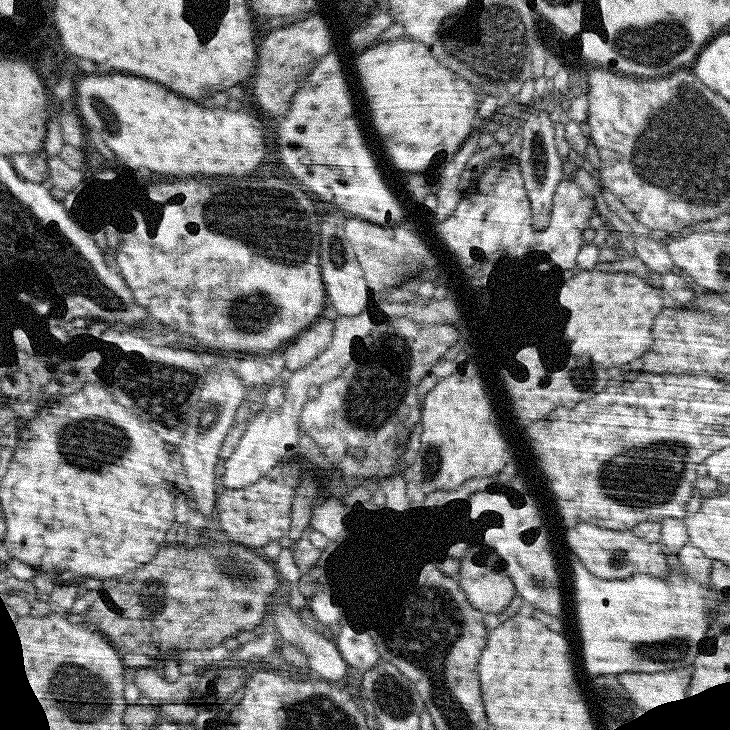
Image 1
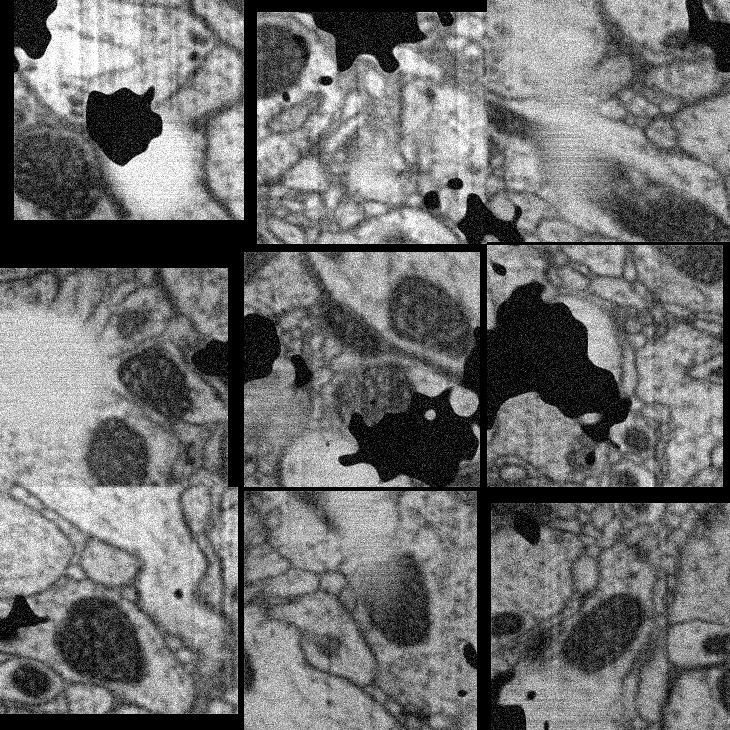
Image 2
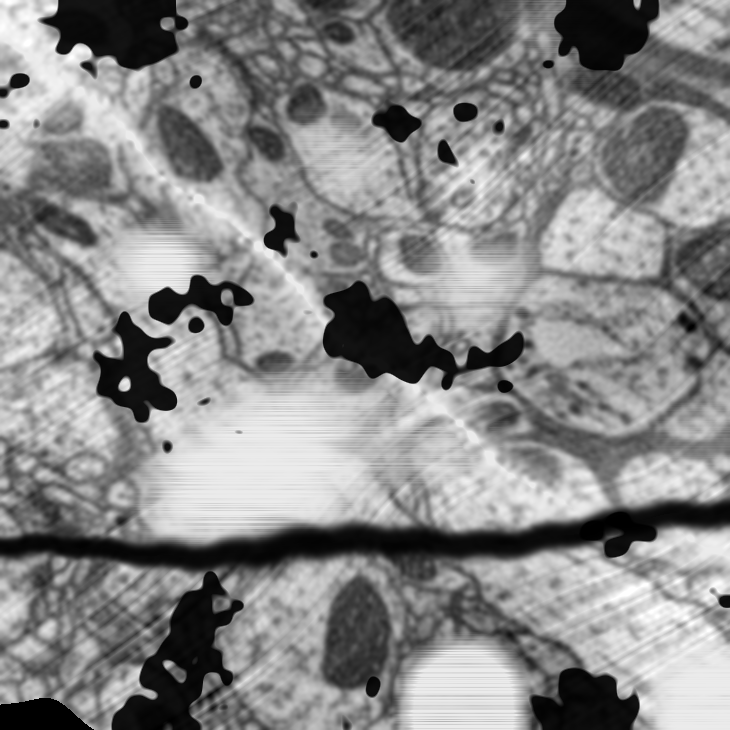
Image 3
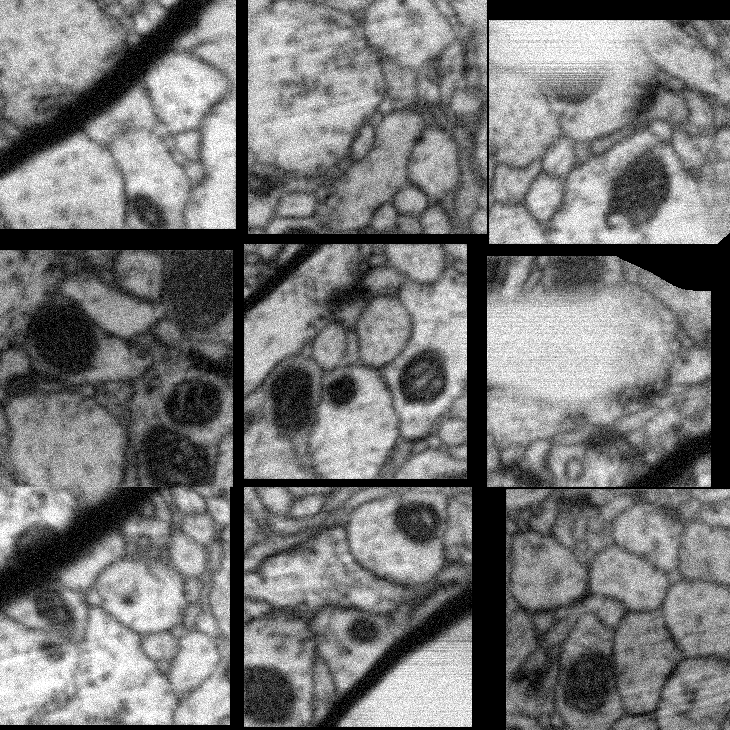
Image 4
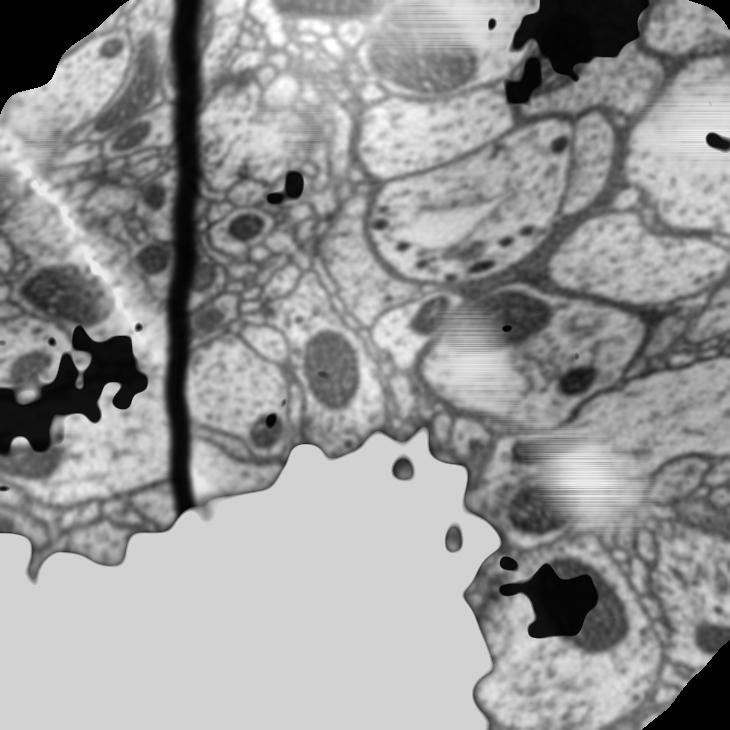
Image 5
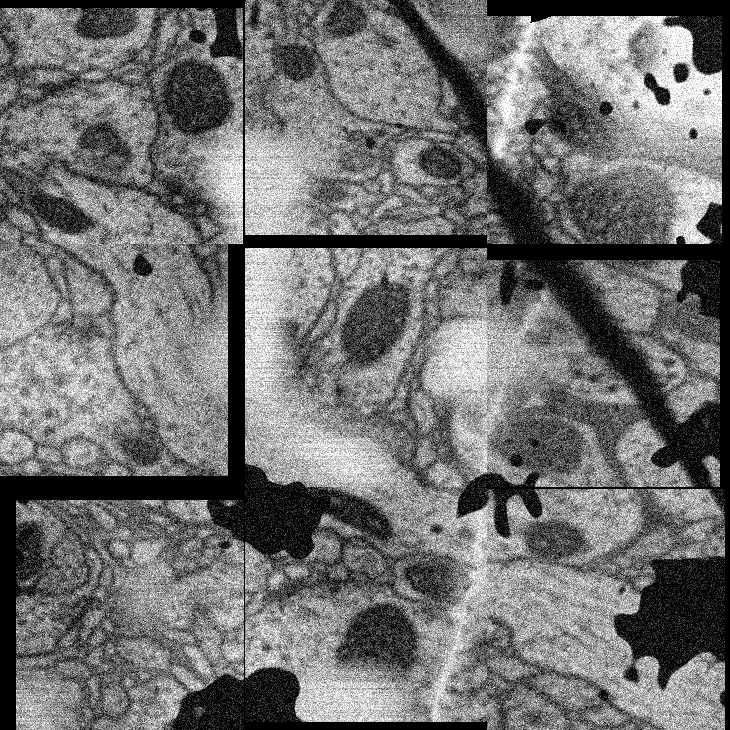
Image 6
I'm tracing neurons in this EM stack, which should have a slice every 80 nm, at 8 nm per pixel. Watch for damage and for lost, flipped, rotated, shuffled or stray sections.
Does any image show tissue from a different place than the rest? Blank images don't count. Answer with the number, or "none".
4

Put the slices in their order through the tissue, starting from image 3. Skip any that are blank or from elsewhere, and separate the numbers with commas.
3, 6, 5, 2, 1

